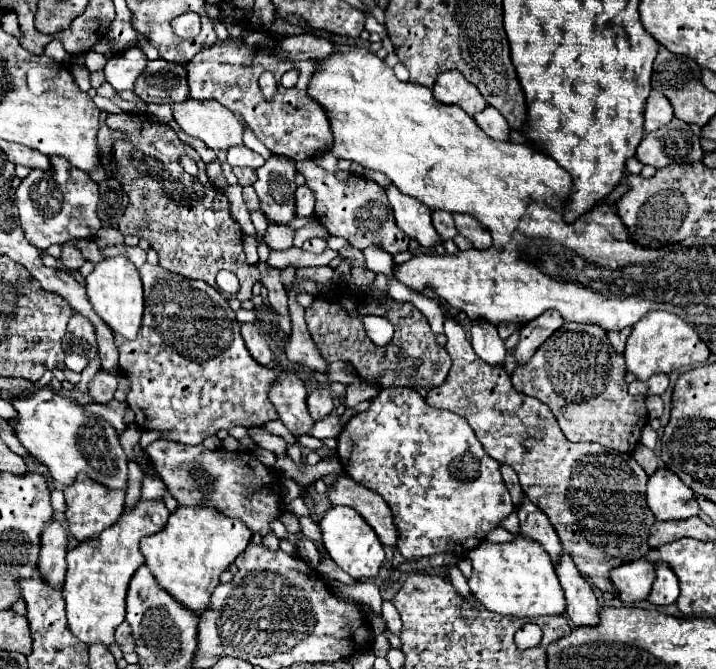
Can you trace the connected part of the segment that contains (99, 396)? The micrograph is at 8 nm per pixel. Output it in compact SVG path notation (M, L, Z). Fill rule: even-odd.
M98 370L98 374L88 384L88 392L96 402L106 404L114 398L116 386L118 386L118 376L116 374L112 374L108 370Z

